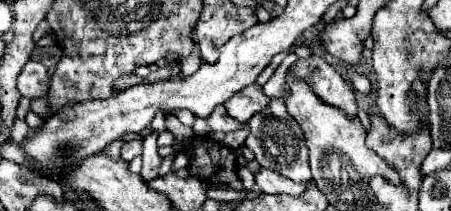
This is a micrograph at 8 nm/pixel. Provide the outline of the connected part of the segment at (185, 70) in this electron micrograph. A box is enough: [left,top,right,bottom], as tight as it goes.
[181,45,203,77]

